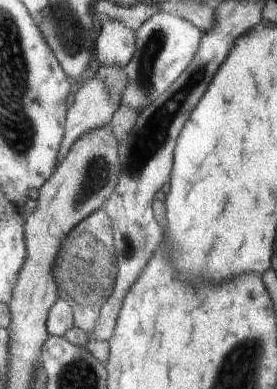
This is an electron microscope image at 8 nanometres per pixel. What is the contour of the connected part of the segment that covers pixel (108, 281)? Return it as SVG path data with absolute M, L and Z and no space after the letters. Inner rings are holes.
M100 209L75 227L63 243L63 249L55 263L55 279L59 283L60 297L73 306L76 325L87 335L95 331L103 307L113 297L119 273L113 219L107 209Z

